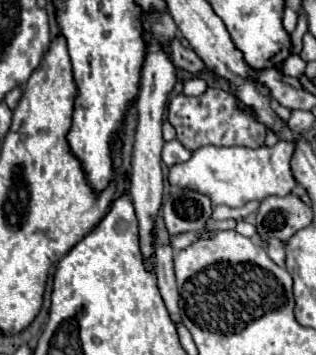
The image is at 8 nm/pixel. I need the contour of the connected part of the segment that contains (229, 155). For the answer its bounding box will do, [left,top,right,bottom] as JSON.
[169,142,297,208]

